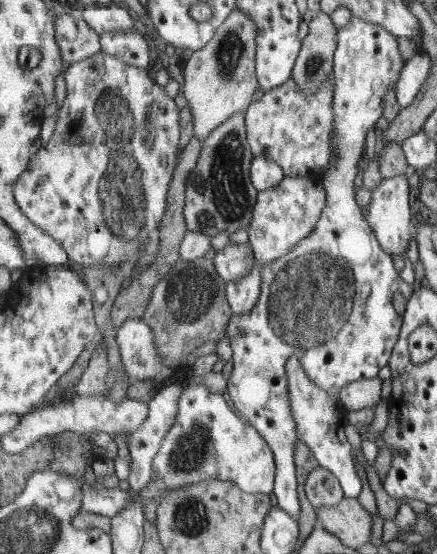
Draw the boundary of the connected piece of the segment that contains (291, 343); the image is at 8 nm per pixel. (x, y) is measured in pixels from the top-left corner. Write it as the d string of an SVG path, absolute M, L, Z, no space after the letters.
M351 16L346 26L337 27L335 29L336 48L332 55L332 79L333 85L333 101L332 105L335 108L335 120L333 121L333 133L334 133L334 147L335 147L335 161L329 165L328 169L325 169L325 173L321 175L319 186L323 186L323 192L325 192L325 205L323 205L320 214L320 220L317 224L315 231L311 233L309 237L301 240L297 247L292 252L289 252L283 256L279 256L279 259L267 264L262 267L262 275L264 287L261 290L261 299L257 300L257 307L249 314L243 316L233 315L232 319L229 320L229 328L227 328L225 339L229 340L230 347L232 349L232 360L234 363L234 369L230 378L228 379L228 393L233 401L233 404L237 410L243 415L247 421L255 425L263 435L263 439L268 441L269 447L271 447L275 458L276 458L276 485L274 486L274 495L277 497L277 503L285 512L299 518L301 513L301 505L299 505L299 495L297 495L297 473L295 473L295 449L297 449L297 441L300 441L299 432L297 432L295 417L292 411L291 392L289 392L290 382L287 379L287 361L293 357L298 357L298 360L308 376L309 380L314 382L314 385L321 387L323 391L327 391L327 395L338 399L339 389L348 385L351 381L358 381L362 378L372 379L377 377L377 372L385 365L388 364L389 357L393 353L396 346L396 342L399 339L401 327L403 327L403 317L393 309L393 293L401 293L405 300L409 299L412 295L413 287L403 282L399 278L399 272L393 267L391 260L392 257L382 248L376 233L369 225L367 219L363 217L363 213L359 213L355 201L353 201L353 179L357 175L357 161L359 161L359 155L361 155L361 149L363 149L363 137L369 129L375 125L377 117L381 115L381 104L385 103L384 95L388 89L395 89L395 82L399 78L399 72L403 69L405 61L401 59L399 54L399 47L397 47L396 36L391 35L381 27L381 25L375 25L373 22L363 21L363 19L357 19Z

